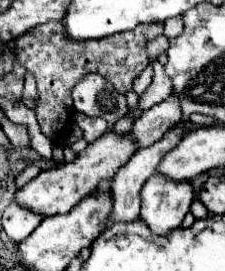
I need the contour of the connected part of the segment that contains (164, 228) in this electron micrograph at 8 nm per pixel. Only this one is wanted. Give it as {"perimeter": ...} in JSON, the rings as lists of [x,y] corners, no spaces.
{"perimeter":[[[149,179],[141,189],[141,219],[155,235],[169,235],[181,227],[193,203],[189,181],[171,183],[169,179]]]}

